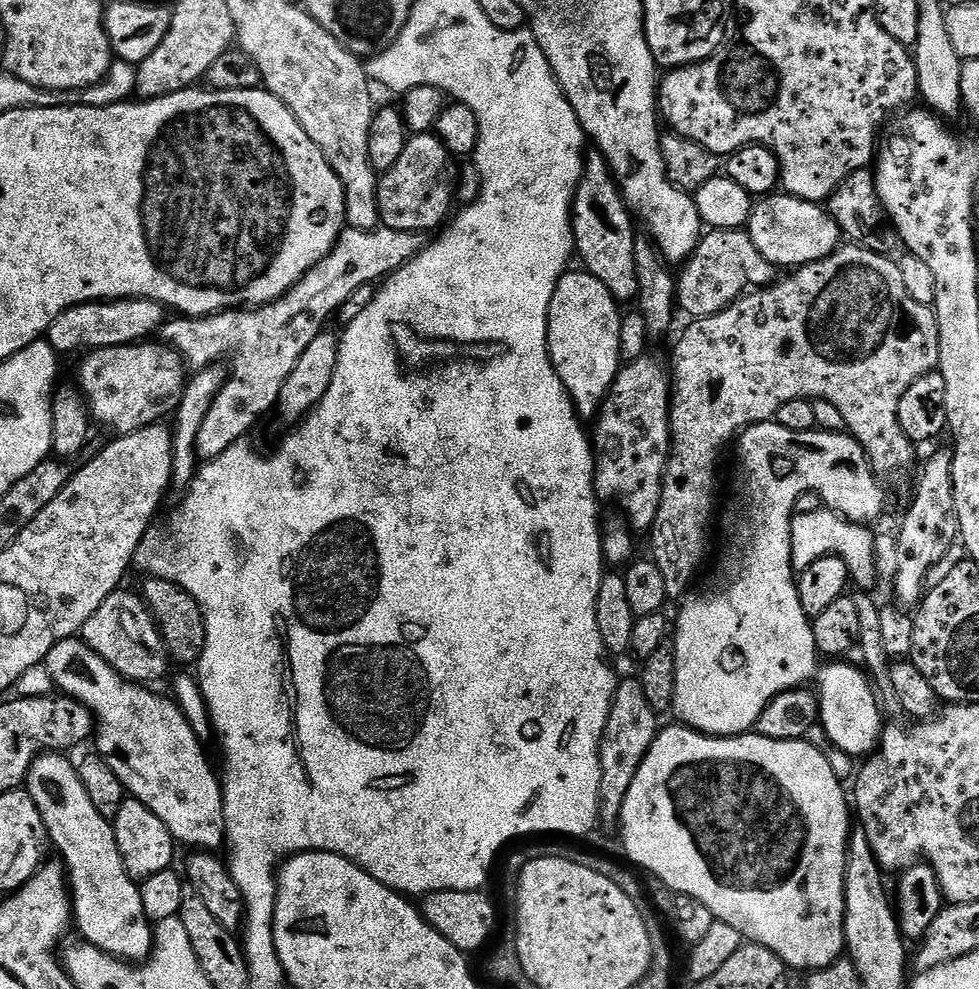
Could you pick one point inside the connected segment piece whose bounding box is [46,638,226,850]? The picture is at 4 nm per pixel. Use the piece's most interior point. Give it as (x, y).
(143, 737)

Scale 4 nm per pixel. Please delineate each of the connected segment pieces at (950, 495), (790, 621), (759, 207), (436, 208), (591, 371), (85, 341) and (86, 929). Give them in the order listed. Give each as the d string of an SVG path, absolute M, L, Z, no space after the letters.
M951 451L936 452L919 469L920 481L916 484L916 493L912 496L912 505L900 524L900 533L896 536L896 577L892 584L896 587L895 603L905 610L912 610L919 605L924 593L924 579L935 563L941 563L952 547L958 544L960 527L954 510L954 482L952 481L952 454Z
M775 422L766 424L752 424L739 433L738 445L740 444L740 468L744 471L744 513L740 516L740 521L736 524L736 529L732 532L732 537L728 540L728 549L724 552L724 557L720 560L720 569L717 570L716 585L713 588L704 588L701 592L693 591L683 597L684 605L680 608L676 620L674 616L674 647L676 649L676 685L674 686L674 698L672 707L679 723L693 728L696 732L703 732L706 736L742 736L751 733L755 729L758 718L762 710L778 694L788 692L792 688L799 688L809 683L808 679L816 672L816 660L818 653L810 617L802 610L802 602L798 598L796 580L792 570L792 559L790 558L790 530L792 529L792 518L796 511L798 498L802 498L804 492L820 492L828 488L831 484L840 484L844 491L844 508L842 512L845 517L851 519L853 524L871 525L871 520L876 520L884 512L884 492L881 481L877 480L872 472L872 467L868 465L866 454L862 446L852 436L843 431L826 432L813 430L810 432L795 432L786 430L786 426Z
M769 194L752 209L746 225L748 237L758 246L762 258L784 268L797 268L826 258L840 246L840 229L820 204L787 194Z
M413 135L404 145L398 162L394 162L392 169L379 177L376 185L376 201L383 213L383 227L421 234L428 234L431 228L439 229L453 211L457 183L457 161L439 136Z
M583 270L565 272L554 290L554 298L550 298L548 353L576 408L576 415L581 418L595 417L621 370L618 342L620 308L610 290L606 290L598 278Z
M129 298L127 300L105 300L90 304L76 304L62 314L58 314L58 318L54 318L54 322L50 322L46 339L50 347L57 354L76 352L79 348L91 350L94 348L105 348L106 346L126 346L127 344L138 344L155 337L165 323L165 320L166 309L164 305L153 300L133 300Z
M45 752L36 757L30 766L26 791L34 798L34 806L38 806L38 814L42 814L44 828L48 831L48 840L60 851L59 859L67 869L66 880L70 885L72 898L72 915L75 931L80 931L85 941L102 950L107 956L125 962L143 962L152 955L153 925L146 918L146 910L142 910L142 894L137 881L128 875L122 862L122 854L118 850L116 835L112 829L113 821L102 818L98 814L94 802L86 795L82 787L82 778L78 778L78 770L67 755L59 752Z

